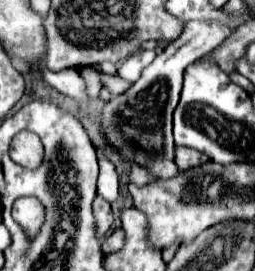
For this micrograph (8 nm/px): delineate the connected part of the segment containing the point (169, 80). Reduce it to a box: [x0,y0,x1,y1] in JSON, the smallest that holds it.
[101,21,237,177]

